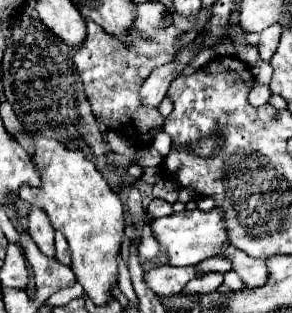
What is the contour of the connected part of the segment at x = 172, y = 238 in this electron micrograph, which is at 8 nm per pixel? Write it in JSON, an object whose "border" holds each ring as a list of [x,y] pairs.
{"border":[[[213,208],[209,212],[201,212],[201,210],[177,212],[173,216],[153,220],[151,226],[159,246],[167,250],[171,266],[195,266],[207,258],[217,256],[223,248],[229,246],[225,212],[221,208]]]}

